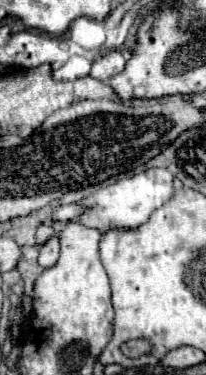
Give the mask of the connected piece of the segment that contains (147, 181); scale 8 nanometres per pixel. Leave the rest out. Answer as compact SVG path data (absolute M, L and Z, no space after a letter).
M148 169L142 171L134 177L122 179L118 183L106 185L100 191L96 191L94 195L82 199L82 205L90 207L90 211L86 211L86 215L76 217L74 221L86 223L88 227L98 227L104 229L106 225L116 225L116 227L138 227L142 223L146 223L146 219L164 203L168 203L174 195L174 175L170 175L170 171L166 169Z

